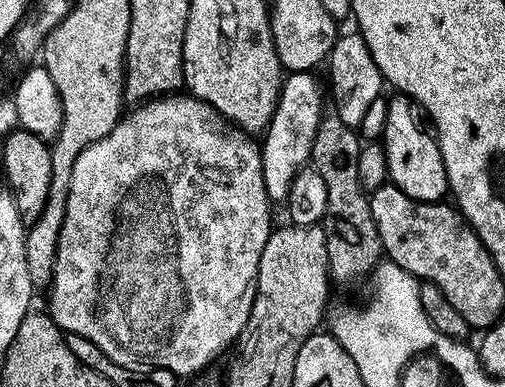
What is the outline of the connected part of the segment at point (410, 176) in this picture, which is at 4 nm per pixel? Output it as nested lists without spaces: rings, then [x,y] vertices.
[[[394,94],[386,104],[386,121],[382,124],[382,148],[386,151],[386,172],[389,183],[395,184],[408,198],[428,202],[441,201],[449,193],[450,183],[444,170],[444,158],[433,135],[422,129],[419,113],[409,96]]]

